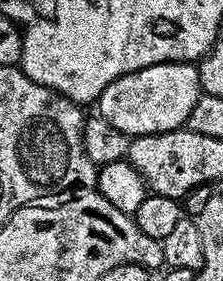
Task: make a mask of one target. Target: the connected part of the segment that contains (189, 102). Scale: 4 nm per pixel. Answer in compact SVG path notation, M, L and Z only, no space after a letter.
M157 63L128 73L100 93L97 114L128 136L168 133L185 128L192 105L204 94L198 67L192 63Z

